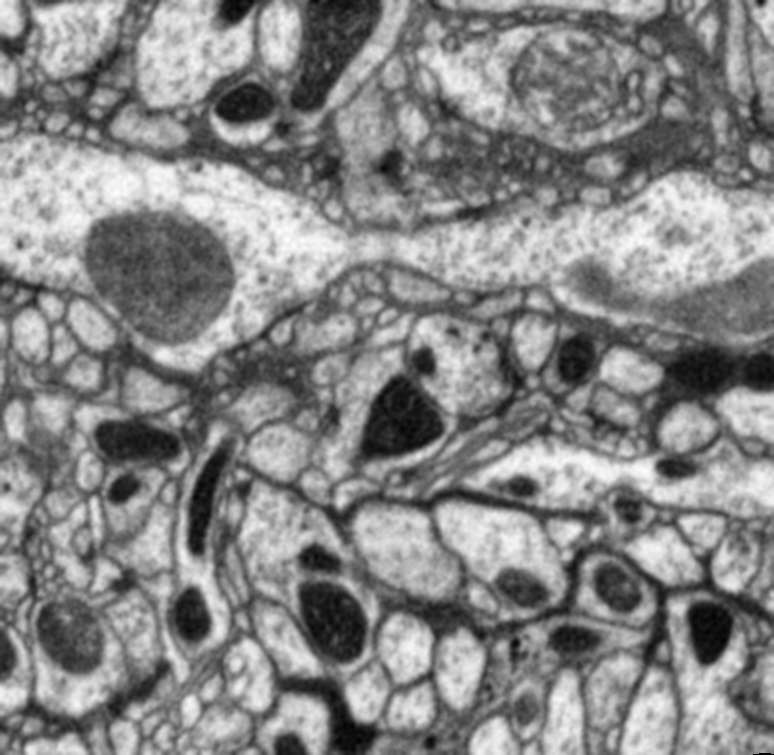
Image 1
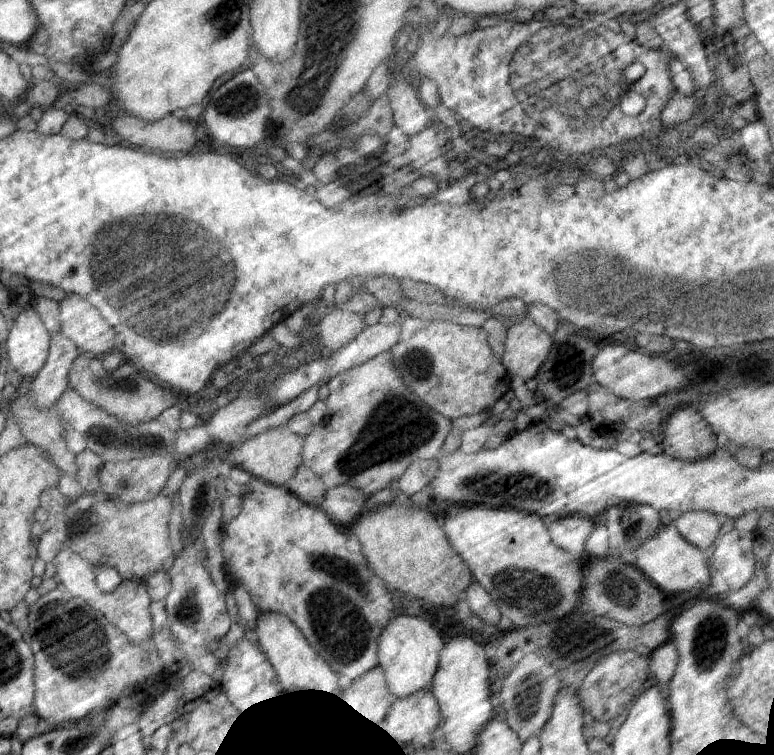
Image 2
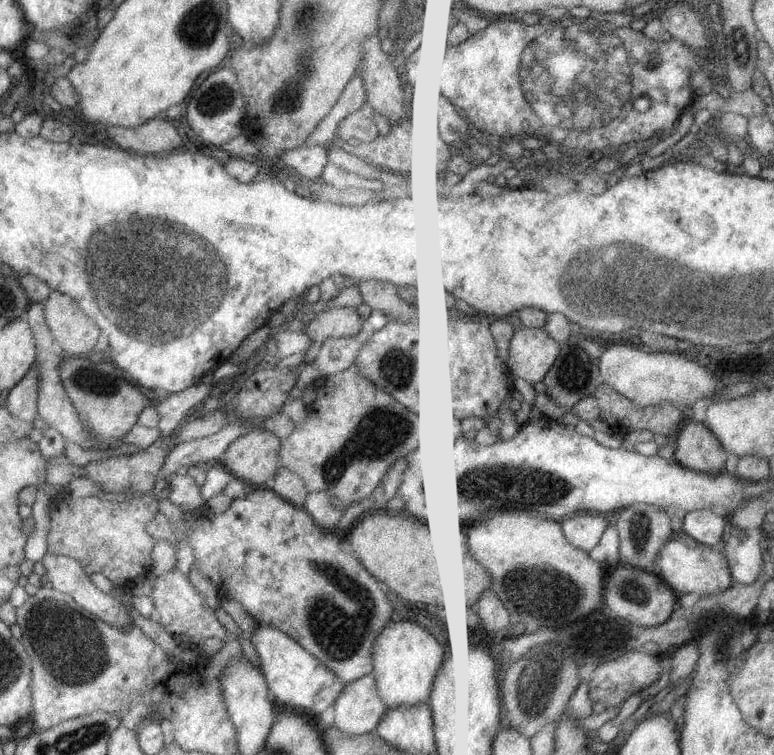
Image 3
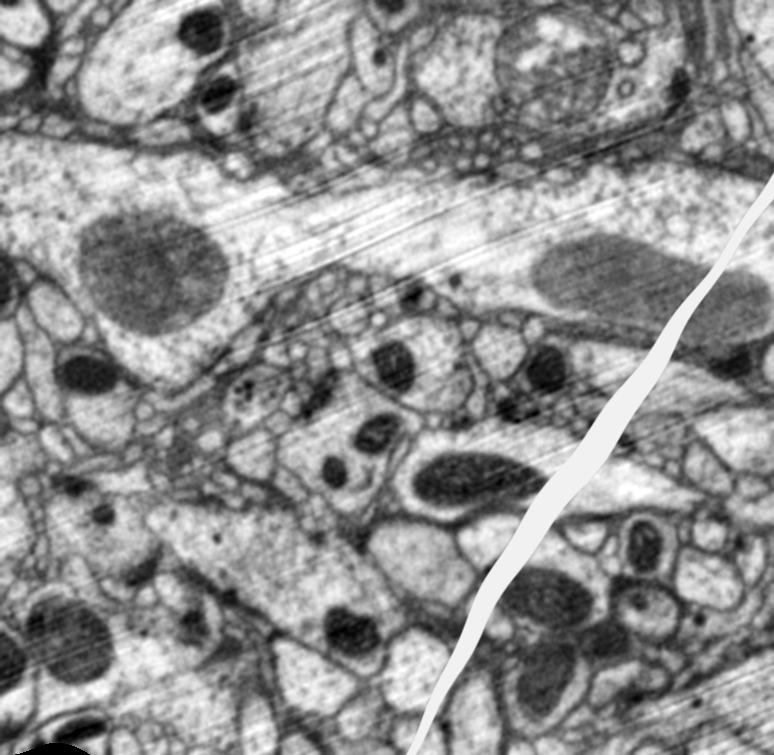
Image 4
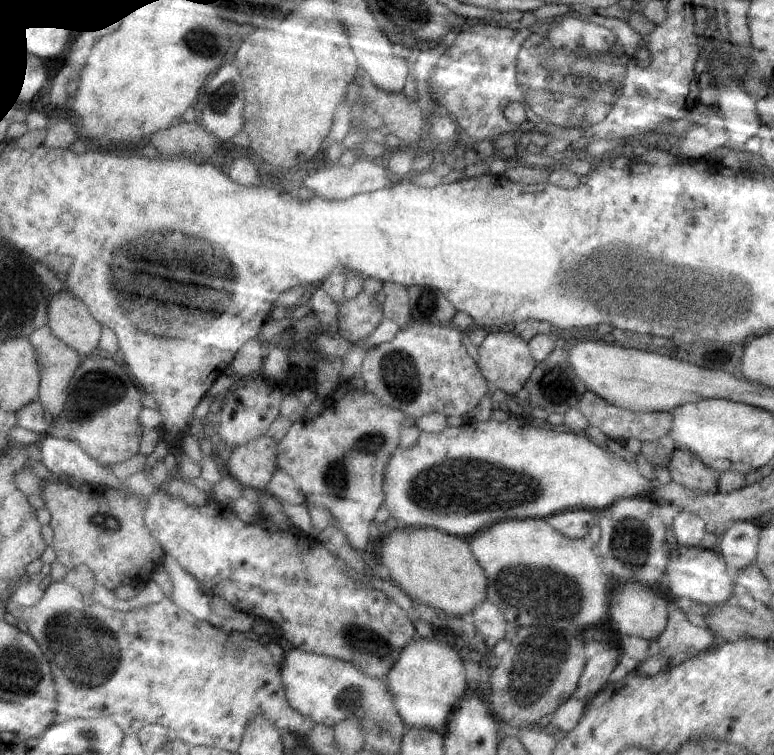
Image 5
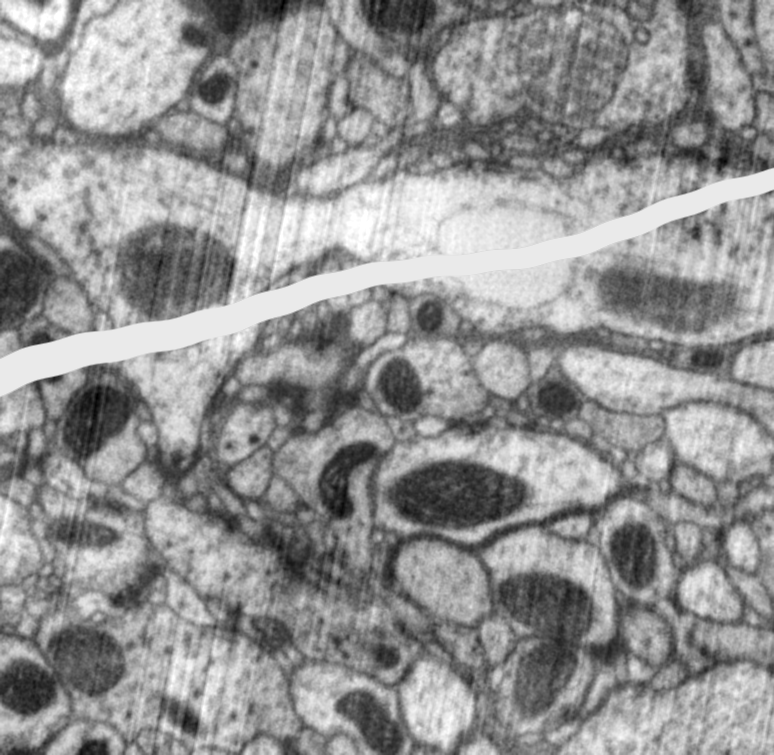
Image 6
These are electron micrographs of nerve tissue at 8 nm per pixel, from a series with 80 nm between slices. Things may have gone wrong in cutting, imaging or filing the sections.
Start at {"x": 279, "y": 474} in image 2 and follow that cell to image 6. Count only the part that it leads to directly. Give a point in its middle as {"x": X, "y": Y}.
{"x": 250, "y": 479}

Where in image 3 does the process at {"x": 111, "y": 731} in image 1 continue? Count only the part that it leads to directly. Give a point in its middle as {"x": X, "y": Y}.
{"x": 123, "y": 753}

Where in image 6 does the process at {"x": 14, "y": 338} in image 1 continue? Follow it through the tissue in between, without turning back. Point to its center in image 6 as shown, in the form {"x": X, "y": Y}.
{"x": 16, "y": 404}

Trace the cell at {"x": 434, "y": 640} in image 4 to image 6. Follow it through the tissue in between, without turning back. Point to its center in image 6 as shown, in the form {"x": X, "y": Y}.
{"x": 437, "y": 703}

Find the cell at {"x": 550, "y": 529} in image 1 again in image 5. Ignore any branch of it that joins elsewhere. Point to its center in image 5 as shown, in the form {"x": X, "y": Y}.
{"x": 575, "y": 524}

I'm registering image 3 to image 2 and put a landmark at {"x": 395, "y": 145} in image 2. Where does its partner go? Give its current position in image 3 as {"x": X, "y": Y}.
{"x": 383, "y": 145}

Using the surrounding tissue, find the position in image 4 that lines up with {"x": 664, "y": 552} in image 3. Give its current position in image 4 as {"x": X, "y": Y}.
{"x": 668, "y": 561}

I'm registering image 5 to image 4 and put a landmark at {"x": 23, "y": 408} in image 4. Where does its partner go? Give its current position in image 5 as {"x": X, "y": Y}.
{"x": 37, "y": 416}

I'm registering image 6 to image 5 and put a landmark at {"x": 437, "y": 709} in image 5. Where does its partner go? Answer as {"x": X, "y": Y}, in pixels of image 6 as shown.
{"x": 440, "y": 718}

